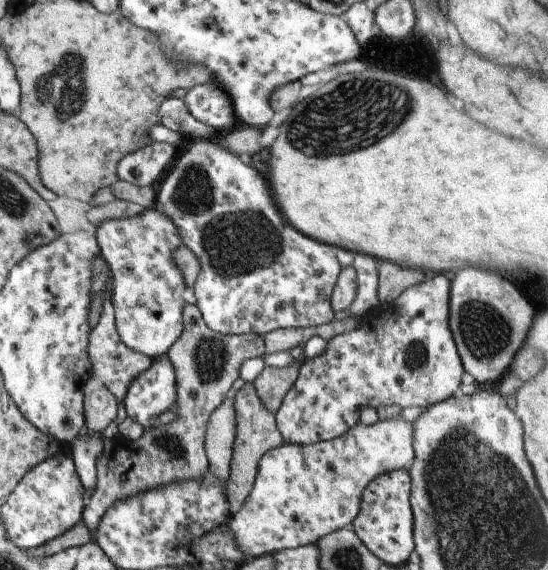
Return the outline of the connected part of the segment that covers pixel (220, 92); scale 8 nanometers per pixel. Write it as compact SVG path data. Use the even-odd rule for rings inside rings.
M213 79L189 88L182 98L189 114L217 132L228 132L238 125L228 94Z

